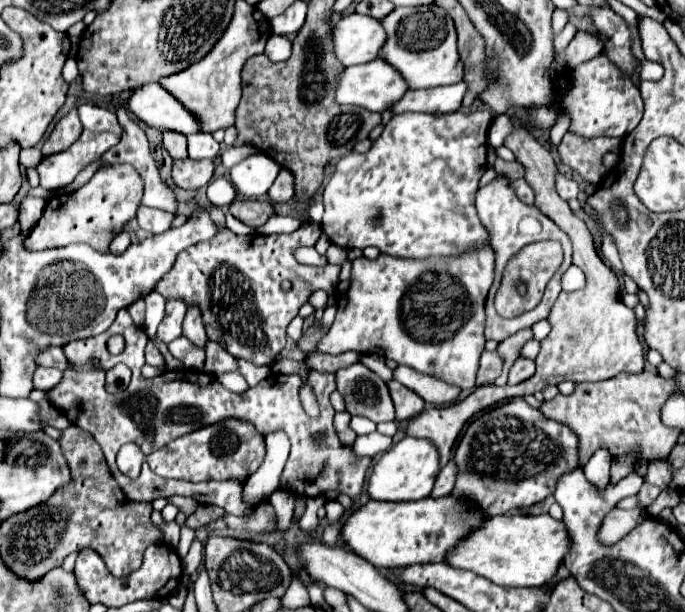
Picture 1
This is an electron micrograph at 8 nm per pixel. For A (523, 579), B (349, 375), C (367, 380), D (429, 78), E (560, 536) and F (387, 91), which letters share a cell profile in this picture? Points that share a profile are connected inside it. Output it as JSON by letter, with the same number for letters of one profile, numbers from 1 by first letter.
{"A":1,"B":2,"C":2,"D":3,"E":1,"F":4}

